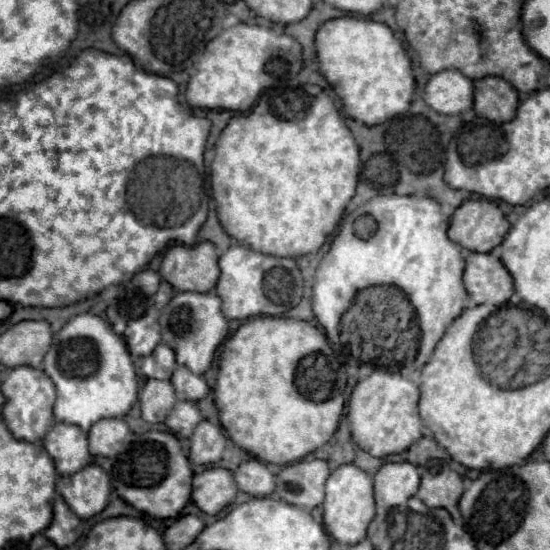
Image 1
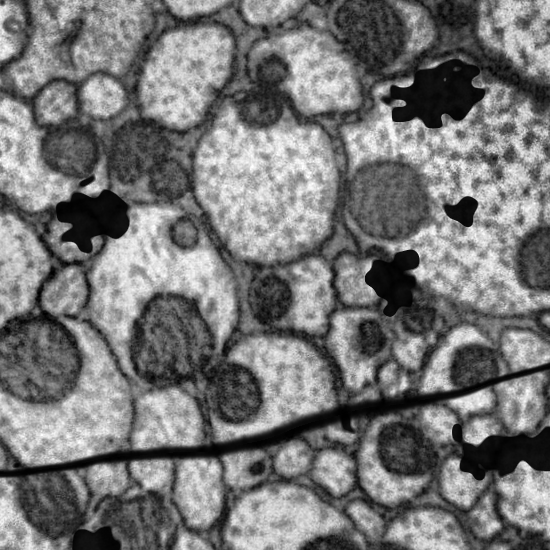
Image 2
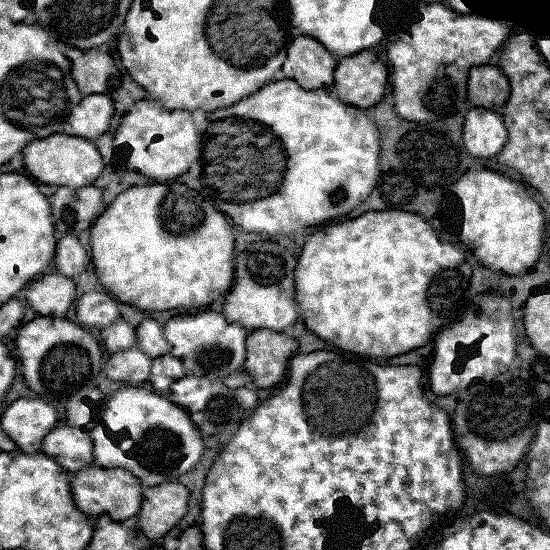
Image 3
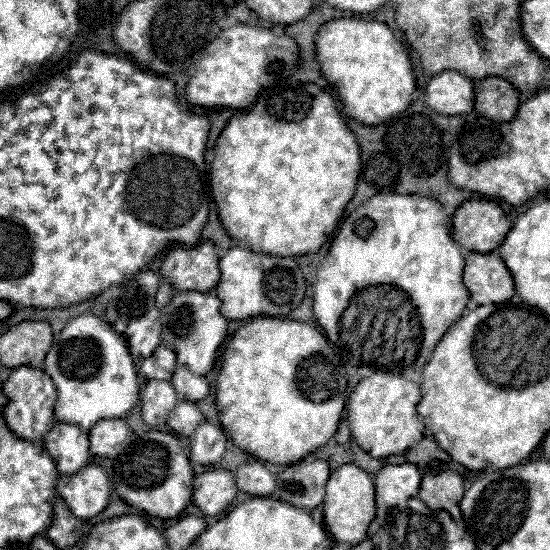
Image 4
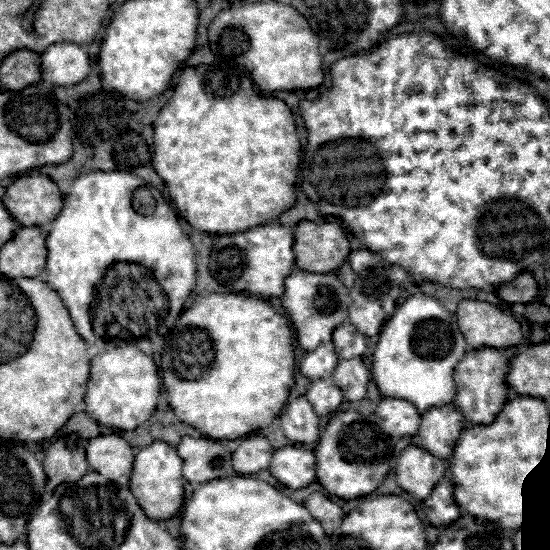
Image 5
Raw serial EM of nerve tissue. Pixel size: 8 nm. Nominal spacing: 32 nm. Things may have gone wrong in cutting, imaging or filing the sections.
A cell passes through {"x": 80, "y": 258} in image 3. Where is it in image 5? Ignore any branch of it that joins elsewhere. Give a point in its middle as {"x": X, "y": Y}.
{"x": 255, "y": 454}

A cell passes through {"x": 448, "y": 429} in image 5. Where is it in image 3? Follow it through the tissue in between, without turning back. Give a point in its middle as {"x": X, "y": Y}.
{"x": 71, "y": 448}

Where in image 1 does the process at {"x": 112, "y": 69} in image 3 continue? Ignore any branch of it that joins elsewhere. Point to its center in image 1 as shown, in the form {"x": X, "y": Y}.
{"x": 440, "y": 487}

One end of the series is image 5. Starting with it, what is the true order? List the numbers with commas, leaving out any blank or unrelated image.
5, 2, 1, 4, 3

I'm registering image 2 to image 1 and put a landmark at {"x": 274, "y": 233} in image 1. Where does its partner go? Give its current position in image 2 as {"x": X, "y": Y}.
{"x": 276, "y": 241}

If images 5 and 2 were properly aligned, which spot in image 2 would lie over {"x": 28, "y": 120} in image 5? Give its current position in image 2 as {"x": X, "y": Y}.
{"x": 67, "y": 153}

